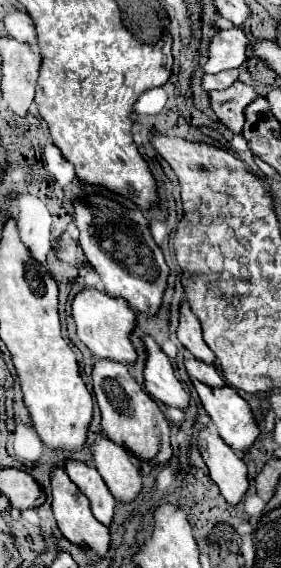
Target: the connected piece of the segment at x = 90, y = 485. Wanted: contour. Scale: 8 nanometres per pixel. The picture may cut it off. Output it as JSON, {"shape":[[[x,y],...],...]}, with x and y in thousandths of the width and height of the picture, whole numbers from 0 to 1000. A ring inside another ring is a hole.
{"shape":[[[242,813],[235,835],[292,863],[292,870],[306,870],[306,877],[320,880],[335,908],[370,926],[391,926],[399,908],[406,908],[406,894],[413,894],[413,877],[391,870],[370,845],[349,838],[342,824],[320,824],[292,813]]]}

